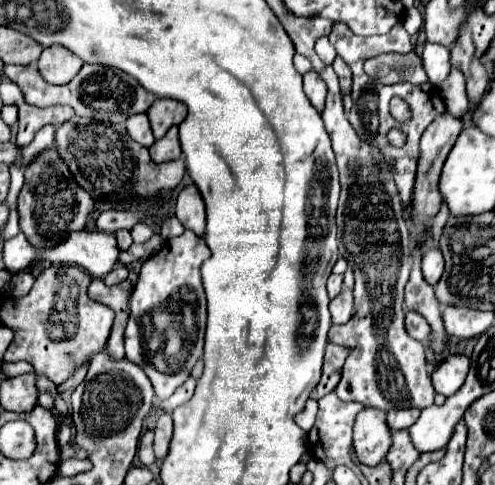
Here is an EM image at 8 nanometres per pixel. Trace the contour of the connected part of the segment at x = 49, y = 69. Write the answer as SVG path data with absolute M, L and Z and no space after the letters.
M59 44L45 48L39 58L39 72L49 84L67 84L81 70L81 66L83 62Z

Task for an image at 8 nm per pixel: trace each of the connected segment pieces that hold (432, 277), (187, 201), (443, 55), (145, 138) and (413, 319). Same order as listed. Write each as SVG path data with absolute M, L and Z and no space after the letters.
M431 246L429 250L425 250L425 256L423 256L423 276L425 280L435 286L439 282L443 274L443 256L441 256L441 250Z
M195 184L185 186L179 192L175 214L177 214L177 218L181 220L181 224L185 228L193 230L199 236L205 234L205 218L207 218L207 212L205 212L203 198L201 198L201 194L199 194L199 190L197 190Z
M425 42L423 52L421 52L421 60L423 60L423 68L427 72L427 78L433 86L439 86L451 72L449 48L445 48L441 44Z
M141 114L141 116L133 116L133 118L127 118L127 130L129 130L129 136L139 142L141 146L149 148L155 138L153 138L153 132L149 128L149 120L147 120L147 114Z
M407 312L407 318L405 318L405 328L407 332L419 340L419 342L425 342L431 328L429 328L429 322L425 318L421 318L417 312Z

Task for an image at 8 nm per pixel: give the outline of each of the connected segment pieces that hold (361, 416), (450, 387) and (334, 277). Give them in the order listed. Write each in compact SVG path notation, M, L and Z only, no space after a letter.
M363 408L357 414L353 428L353 448L361 464L377 466L385 460L391 448L391 428L387 426L385 412L379 408Z
M465 354L447 356L431 374L435 392L443 396L455 394L463 386L467 370L469 370L469 358Z
M331 274L329 280L327 280L327 292L329 292L329 298L335 298L343 288L343 276L341 274Z

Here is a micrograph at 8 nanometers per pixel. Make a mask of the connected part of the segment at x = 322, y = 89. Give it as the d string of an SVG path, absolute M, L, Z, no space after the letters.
M307 72L303 76L303 88L307 98L311 100L313 108L317 108L317 112L325 110L325 96L327 96L327 86L323 84L323 80L317 76L317 72Z

